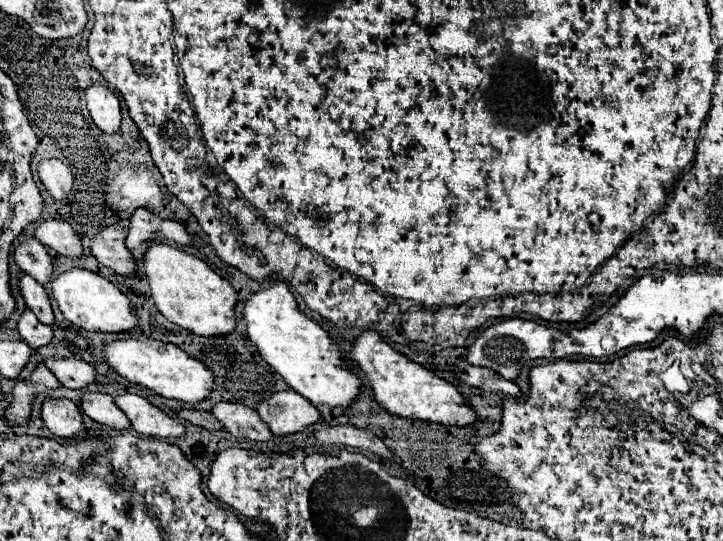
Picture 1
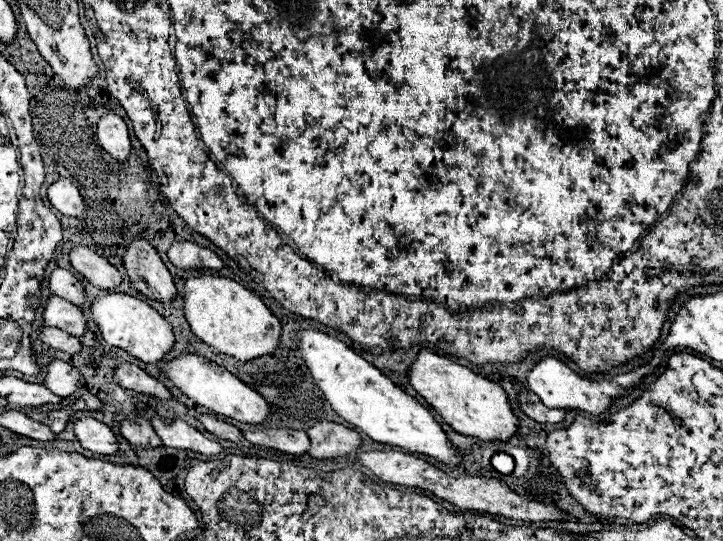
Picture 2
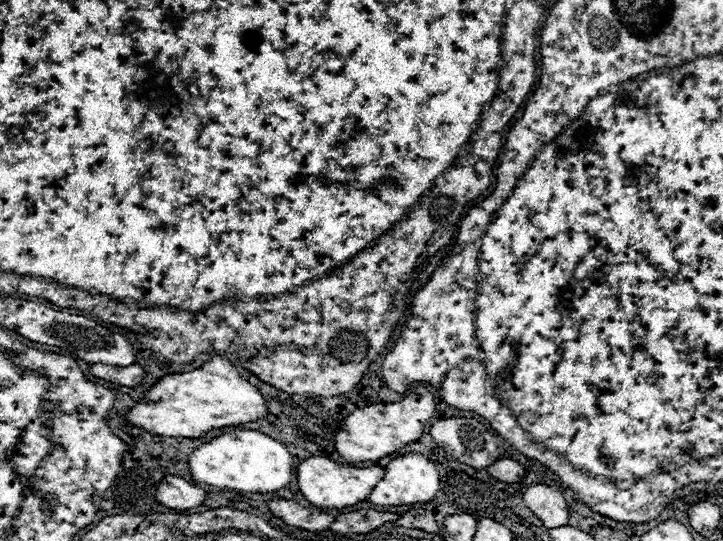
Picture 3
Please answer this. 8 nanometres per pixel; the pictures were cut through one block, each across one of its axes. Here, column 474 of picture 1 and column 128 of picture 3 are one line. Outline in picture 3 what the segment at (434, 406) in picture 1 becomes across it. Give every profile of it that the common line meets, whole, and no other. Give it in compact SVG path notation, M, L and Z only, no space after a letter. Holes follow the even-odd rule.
M214 356L192 372L168 374L160 378L146 396L128 412L126 420L146 432L164 438L200 438L210 430L248 424L268 416L260 390L240 376L238 368L226 358Z

